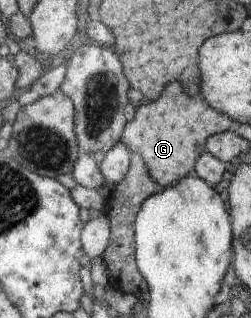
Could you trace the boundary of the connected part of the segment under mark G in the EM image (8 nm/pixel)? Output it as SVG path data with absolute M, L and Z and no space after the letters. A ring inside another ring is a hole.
M175 81L169 83L157 99L146 101L135 109L134 119L126 122L119 141L129 153L141 157L149 177L163 189L173 185L178 177L192 175L194 162L203 153L205 140L233 125L230 117L211 109L201 97L187 97Z

